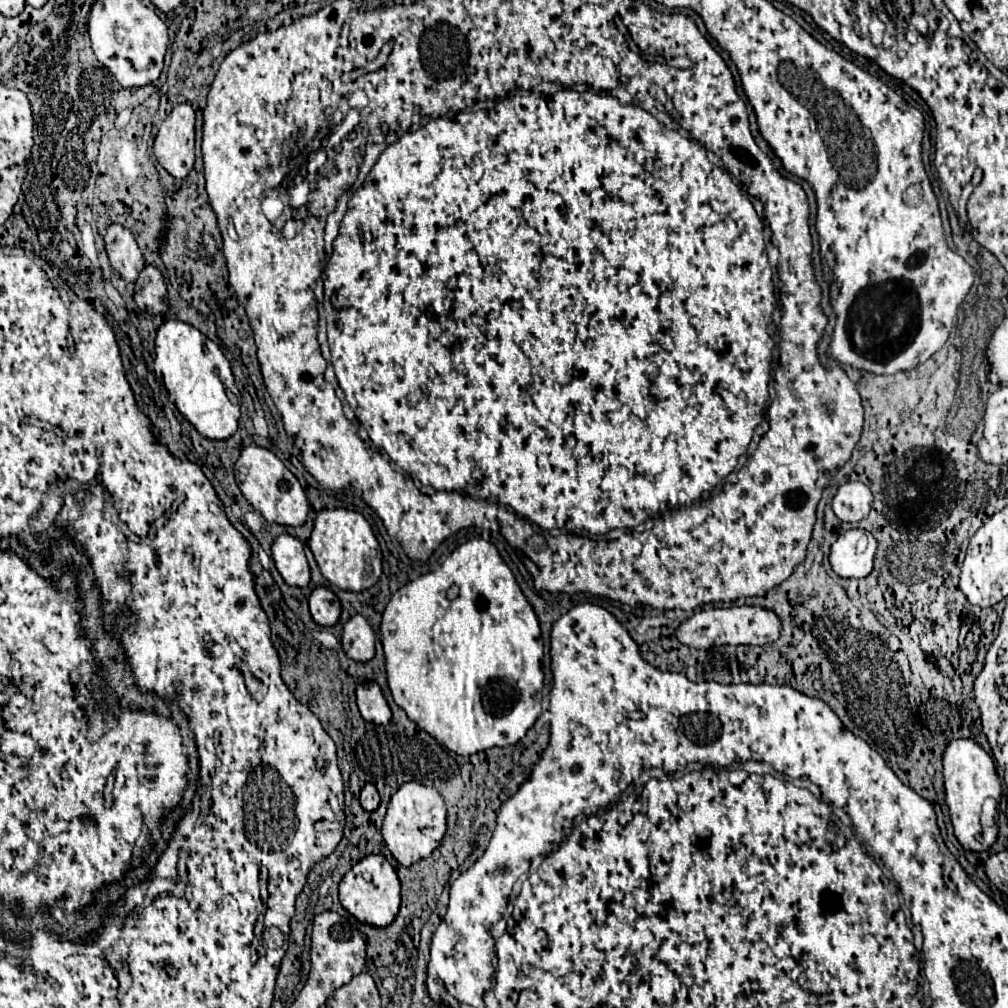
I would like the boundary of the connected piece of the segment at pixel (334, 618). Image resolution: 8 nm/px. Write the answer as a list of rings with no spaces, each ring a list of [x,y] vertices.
[[[320,586],[310,594],[310,614],[316,624],[334,626],[340,618],[340,612],[342,612],[340,600],[330,588]]]

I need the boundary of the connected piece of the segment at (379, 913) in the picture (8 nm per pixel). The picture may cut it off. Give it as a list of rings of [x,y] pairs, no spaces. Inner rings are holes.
[[[372,854],[354,864],[340,882],[340,904],[362,924],[370,924],[376,928],[386,928],[388,924],[392,924],[400,910],[400,882],[390,862],[382,854]],[[364,872],[372,876],[370,882],[364,880]]]

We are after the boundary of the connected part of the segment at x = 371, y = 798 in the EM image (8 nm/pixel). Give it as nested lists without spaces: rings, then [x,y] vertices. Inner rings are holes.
[[[366,784],[366,786],[362,788],[362,792],[360,792],[360,804],[362,804],[362,808],[368,810],[368,812],[372,812],[372,810],[378,808],[378,804],[380,804],[380,794],[378,794],[378,790],[376,790],[374,784]]]

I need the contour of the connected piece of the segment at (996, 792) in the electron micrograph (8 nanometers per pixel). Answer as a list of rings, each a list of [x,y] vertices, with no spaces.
[[[972,738],[968,740],[952,740],[944,750],[944,786],[946,786],[946,802],[950,808],[950,818],[954,826],[954,834],[964,850],[982,852],[988,850],[998,836],[998,828],[986,828],[982,832],[980,814],[986,798],[1000,798],[1002,784],[998,780],[992,756],[978,746]]]

